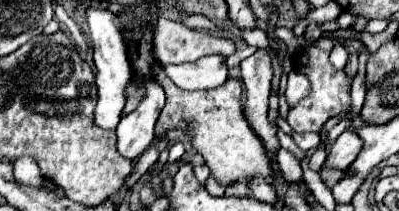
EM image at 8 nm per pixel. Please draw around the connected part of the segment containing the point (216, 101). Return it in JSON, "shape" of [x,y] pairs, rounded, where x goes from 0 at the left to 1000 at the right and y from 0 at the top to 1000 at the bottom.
{"shape":[[[353,133],[353,152],[348,142],[338,161],[328,152],[328,171],[318,171],[318,227],[323,227],[338,360],[318,417],[318,493],[308,512],[308,540],[323,540],[333,512],[343,512],[343,483],[358,455],[343,389],[363,360],[378,360],[409,408],[409,427],[419,445],[419,483],[414,483],[414,512],[404,540],[398,607],[388,607],[393,645],[414,635],[419,607],[459,607],[459,597],[469,597],[469,578],[474,578],[474,616],[479,616],[479,578],[484,578],[484,654],[479,654],[484,692],[514,749],[514,777],[524,787],[534,844],[554,882],[574,882],[574,872],[599,863],[599,853],[619,863],[619,853],[644,844],[644,834],[674,853],[684,834],[684,796],[679,796],[684,768],[669,739],[669,711],[664,711],[654,654],[634,626],[634,607],[624,607],[624,578],[609,550],[609,493],[604,493],[609,417],[594,379],[574,370],[549,417],[469,436],[469,427],[444,417],[429,389],[429,370],[419,370],[419,351],[409,351],[409,332],[398,332],[398,303],[383,275],[383,209],[378,209],[378,171],[368,142]]]}

